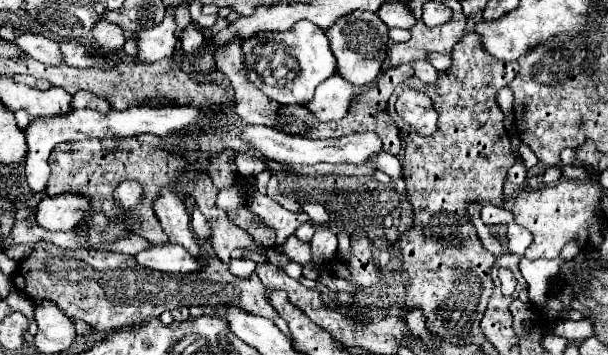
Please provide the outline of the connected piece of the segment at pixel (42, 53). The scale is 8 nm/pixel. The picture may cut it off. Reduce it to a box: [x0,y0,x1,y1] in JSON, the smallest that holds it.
[16,34,60,66]

